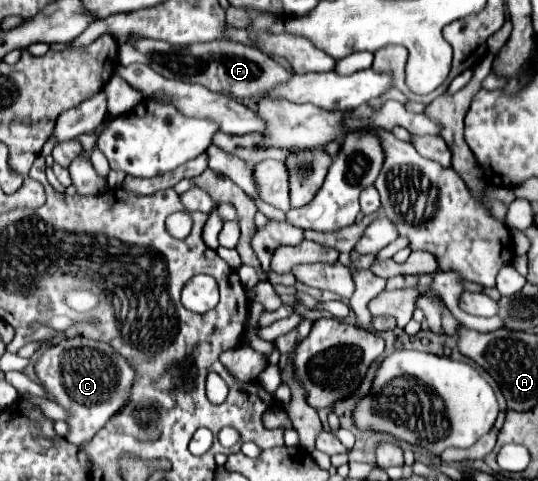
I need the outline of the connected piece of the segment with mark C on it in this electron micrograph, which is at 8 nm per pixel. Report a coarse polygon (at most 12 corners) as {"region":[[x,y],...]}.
{"region":[[86,337],[48,347],[34,371],[68,411],[74,445],[124,407],[134,369]]}

